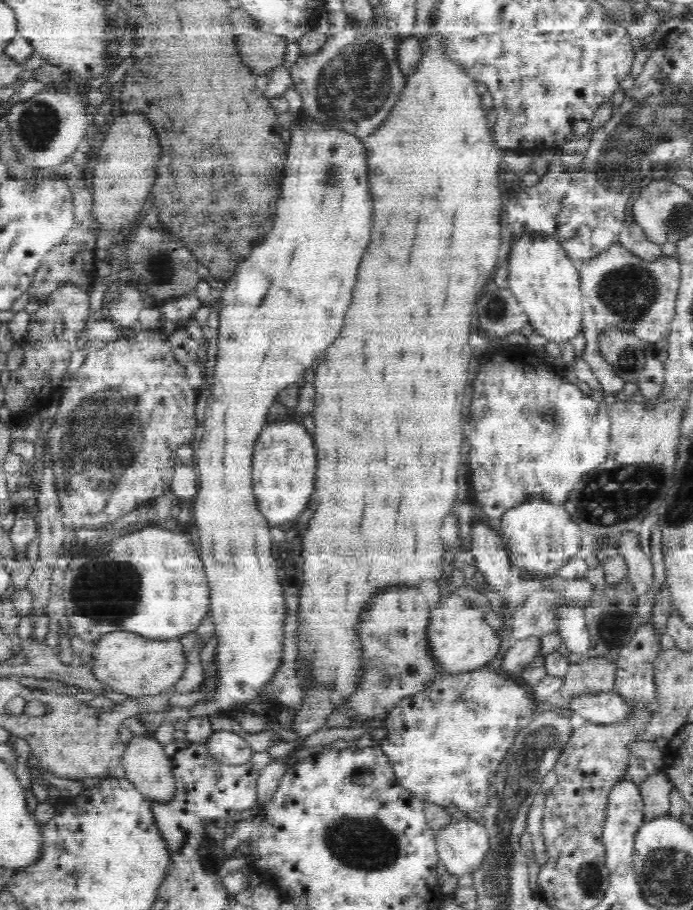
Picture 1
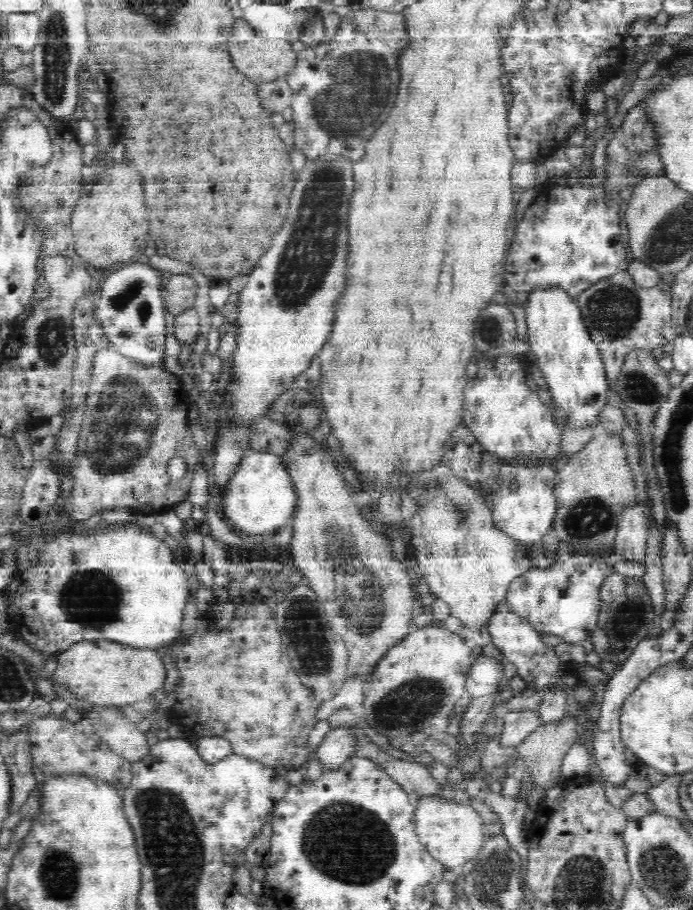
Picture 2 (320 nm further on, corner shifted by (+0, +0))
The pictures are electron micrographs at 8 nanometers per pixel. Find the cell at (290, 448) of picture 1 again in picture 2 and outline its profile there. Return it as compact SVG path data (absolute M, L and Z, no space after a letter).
M269 449L250 451L246 454L232 480L226 508L221 505L224 519L248 535L273 534L291 523L298 510L298 492L293 481L292 469L286 454Z

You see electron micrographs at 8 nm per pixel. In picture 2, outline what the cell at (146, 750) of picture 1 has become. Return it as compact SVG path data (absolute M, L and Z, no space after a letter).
M96 706L90 714L85 716L88 716L91 722L95 724L97 735L101 736L118 756L125 758L128 762L134 764L150 754L151 746L146 741L146 734L115 706Z

